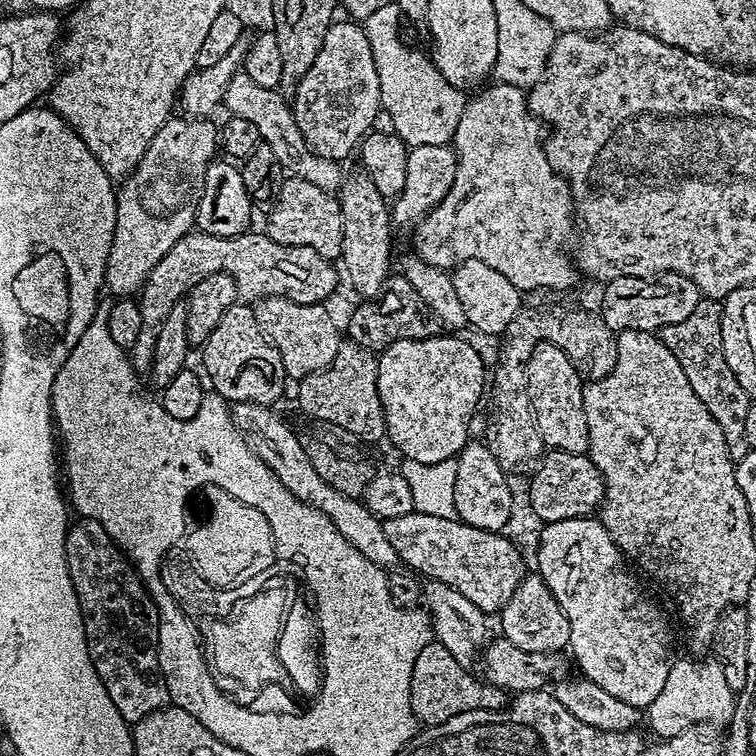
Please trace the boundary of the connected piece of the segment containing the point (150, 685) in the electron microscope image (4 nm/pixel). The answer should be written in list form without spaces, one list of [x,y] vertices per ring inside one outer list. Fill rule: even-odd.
[[[87,518],[77,521],[68,525],[66,566],[70,566],[70,582],[74,582],[78,594],[88,653],[102,686],[106,686],[106,694],[110,694],[110,702],[118,706],[124,721],[134,726],[146,714],[170,704],[158,666],[160,615],[135,563],[112,541],[100,522]]]

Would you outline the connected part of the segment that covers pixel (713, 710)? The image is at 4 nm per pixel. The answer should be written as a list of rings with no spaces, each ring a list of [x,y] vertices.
[[[680,660],[676,664],[675,661],[675,663],[669,667],[668,673],[666,674],[666,683],[662,685],[662,694],[658,694],[658,698],[654,698],[654,702],[650,702],[650,706],[646,710],[646,724],[649,724],[649,726],[657,732],[657,737],[660,738],[667,738],[674,734],[682,734],[682,730],[686,730],[695,724],[714,724],[720,726],[732,719],[732,710],[734,707],[734,699],[732,700],[732,698],[734,698],[734,691],[726,684],[726,681],[722,676],[722,670],[717,663],[709,662],[709,664],[695,664],[692,660]]]

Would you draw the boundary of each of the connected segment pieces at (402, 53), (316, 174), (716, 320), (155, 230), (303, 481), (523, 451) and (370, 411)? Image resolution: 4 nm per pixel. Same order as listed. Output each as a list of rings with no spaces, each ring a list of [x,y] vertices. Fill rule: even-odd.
[[[396,2],[390,6],[382,6],[382,10],[374,10],[374,14],[370,14],[370,18],[362,21],[366,38],[370,38],[374,62],[378,66],[378,76],[382,76],[380,90],[408,90],[408,94],[404,94],[406,104],[408,104],[408,110],[406,110],[408,114],[404,118],[408,118],[410,122],[394,122],[392,131],[398,138],[402,138],[402,142],[409,148],[447,145],[458,130],[458,104],[456,108],[455,102],[452,101],[452,95],[457,95],[458,89],[450,82],[446,82],[446,78],[442,78],[436,65],[425,53],[423,56],[422,53],[415,52],[410,45],[404,44],[403,38],[400,37],[400,22],[402,23],[402,13]]]
[[[243,70],[230,78],[230,86],[226,86],[223,107],[238,118],[246,118],[246,122],[254,122],[258,126],[258,134],[261,141],[274,150],[274,158],[279,162],[285,173],[302,178],[306,182],[314,182],[314,186],[322,186],[327,192],[335,193],[342,184],[341,165],[330,158],[322,158],[317,152],[313,152],[311,146],[302,138],[302,130],[298,130],[298,122],[292,113],[291,103],[286,99],[283,91],[258,86],[250,74]]]
[[[701,298],[698,306],[682,322],[674,322],[671,326],[662,326],[658,333],[660,341],[678,358],[686,379],[694,394],[710,410],[710,418],[722,426],[722,438],[726,438],[726,446],[730,450],[733,462],[746,458],[749,446],[744,441],[746,410],[749,398],[746,390],[738,386],[738,378],[734,378],[734,370],[726,362],[726,354],[722,350],[722,303],[718,300]]]
[[[169,118],[161,126],[158,134],[146,146],[146,154],[138,162],[138,166],[119,185],[116,193],[116,225],[114,238],[110,246],[110,258],[106,258],[106,274],[104,282],[107,291],[113,292],[116,298],[132,298],[144,287],[146,278],[158,262],[186,233],[193,231],[196,222],[196,213],[200,207],[202,191],[200,184],[205,183],[204,175],[208,165],[213,163],[218,156],[218,128],[208,118],[183,118],[176,120]]]
[[[242,402],[241,404],[232,404],[232,420],[236,423],[236,428],[247,439],[250,447],[274,470],[274,474],[290,494],[294,494],[300,500],[305,500],[307,504],[313,504],[330,522],[334,522],[336,529],[342,533],[354,547],[366,558],[370,558],[375,564],[381,566],[395,565],[397,563],[394,554],[394,546],[386,542],[384,525],[370,509],[364,505],[357,497],[347,496],[334,486],[322,482],[318,478],[318,470],[310,466],[310,458],[306,458],[306,450],[302,450],[302,439],[296,432],[279,416],[275,407],[266,404],[251,404]]]
[[[532,308],[521,310],[503,332],[500,357],[496,369],[490,372],[490,396],[492,392],[492,421],[488,424],[488,448],[498,458],[505,470],[531,465],[541,459],[545,451],[542,438],[532,419],[530,394],[528,393],[528,363],[530,354],[545,340],[570,358],[585,381],[601,380],[614,370],[618,350],[613,332],[604,325],[599,315],[583,312],[580,308]]]
[[[351,342],[341,343],[334,362],[320,372],[315,372],[299,381],[296,400],[308,416],[320,424],[342,426],[350,430],[357,441],[376,444],[385,439],[388,427],[382,410],[382,398],[378,398],[378,356]]]

